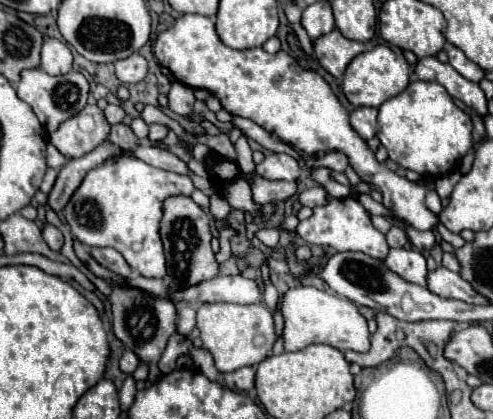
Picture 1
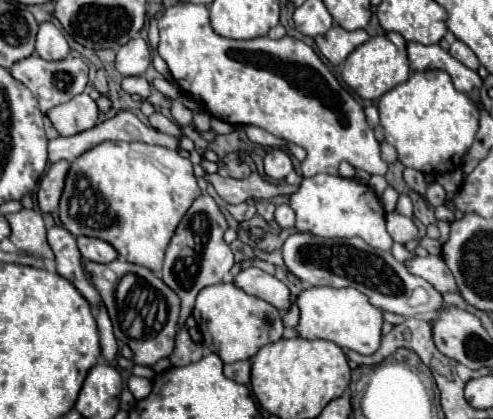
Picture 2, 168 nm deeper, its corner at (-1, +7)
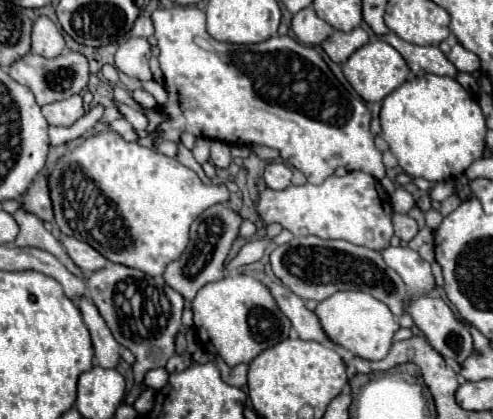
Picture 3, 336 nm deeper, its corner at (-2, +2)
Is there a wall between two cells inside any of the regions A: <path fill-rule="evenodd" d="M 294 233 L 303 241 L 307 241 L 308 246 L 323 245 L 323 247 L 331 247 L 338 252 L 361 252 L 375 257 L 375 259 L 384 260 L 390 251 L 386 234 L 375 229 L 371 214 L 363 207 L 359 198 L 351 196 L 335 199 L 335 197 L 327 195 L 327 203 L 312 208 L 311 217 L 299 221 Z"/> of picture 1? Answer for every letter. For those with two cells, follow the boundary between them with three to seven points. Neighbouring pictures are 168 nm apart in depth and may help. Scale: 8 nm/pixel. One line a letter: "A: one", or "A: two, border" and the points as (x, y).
A: one

